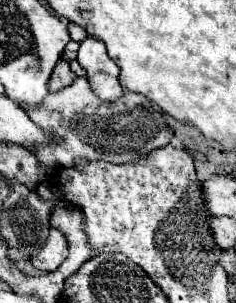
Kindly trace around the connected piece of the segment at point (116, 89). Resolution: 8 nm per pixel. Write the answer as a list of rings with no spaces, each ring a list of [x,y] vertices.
[[[87,37],[79,47],[77,61],[87,71],[93,91],[99,97],[107,101],[117,101],[123,95],[123,87],[119,83],[119,67],[107,55],[103,41]]]

